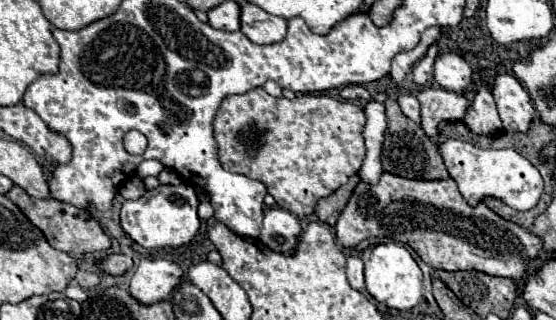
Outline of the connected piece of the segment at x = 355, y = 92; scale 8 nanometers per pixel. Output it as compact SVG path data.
M347 85L347 87L341 89L339 95L343 99L351 99L351 101L355 101L355 99L371 99L371 95L361 85Z

